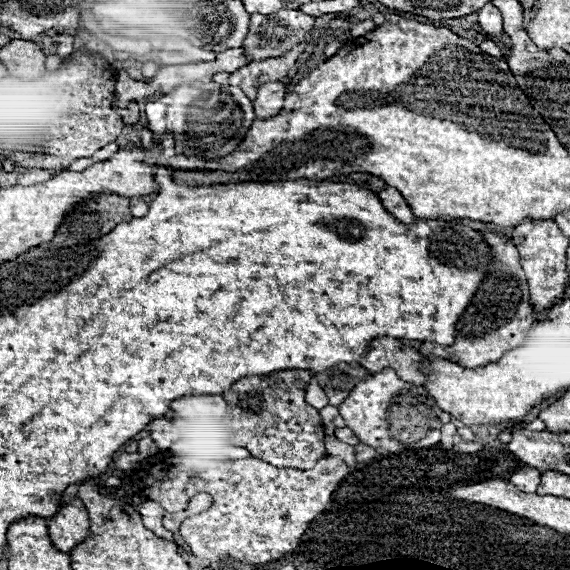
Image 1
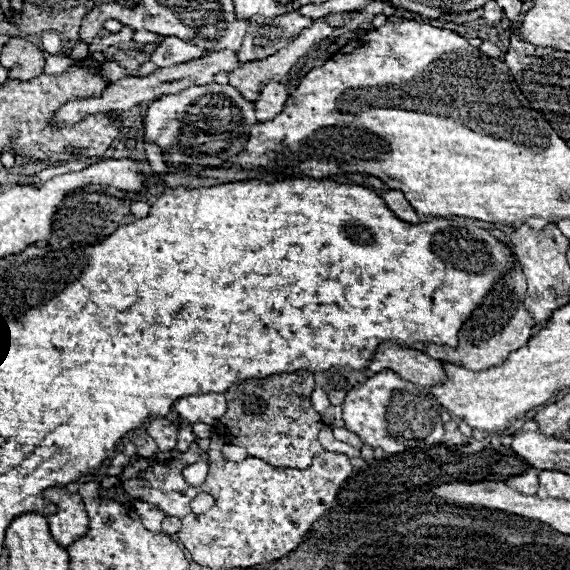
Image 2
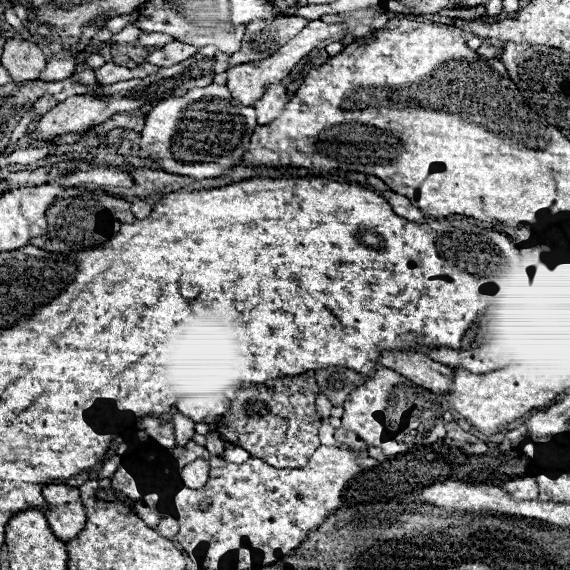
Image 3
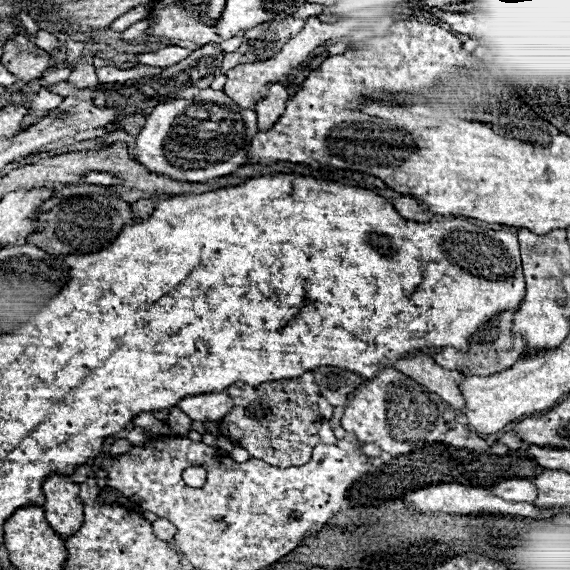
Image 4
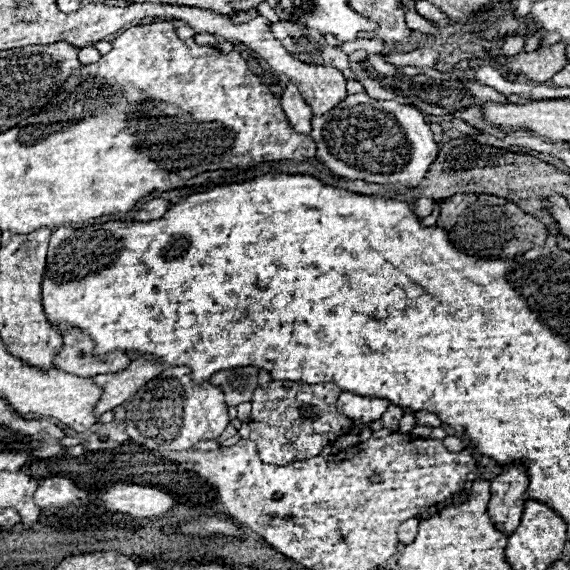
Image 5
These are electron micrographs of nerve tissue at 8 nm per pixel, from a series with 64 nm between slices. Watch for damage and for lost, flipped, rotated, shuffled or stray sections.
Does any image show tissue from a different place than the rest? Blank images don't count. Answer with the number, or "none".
none

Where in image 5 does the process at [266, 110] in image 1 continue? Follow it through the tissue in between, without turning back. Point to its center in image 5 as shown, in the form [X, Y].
[298, 113]

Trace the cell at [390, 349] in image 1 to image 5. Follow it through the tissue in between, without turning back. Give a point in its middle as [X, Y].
[117, 387]

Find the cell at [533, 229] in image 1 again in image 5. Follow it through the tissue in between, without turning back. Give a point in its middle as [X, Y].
[15, 297]

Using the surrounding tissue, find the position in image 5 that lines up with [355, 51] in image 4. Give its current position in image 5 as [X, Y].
[214, 51]

